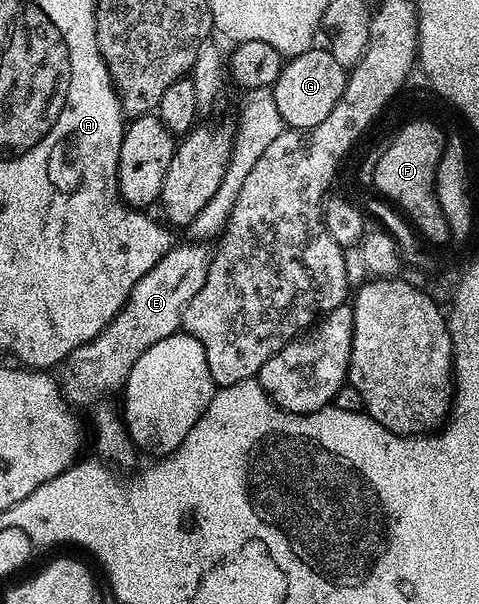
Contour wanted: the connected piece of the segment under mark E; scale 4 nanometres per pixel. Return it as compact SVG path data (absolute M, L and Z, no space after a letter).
M188 242L188 245L179 244L169 248L165 256L150 271L142 274L142 278L138 278L134 290L130 290L130 298L124 303L119 314L106 326L106 330L98 333L91 343L84 343L82 346L76 347L64 361L62 391L65 400L71 407L86 406L86 408L90 408L103 401L100 399L106 394L121 391L129 378L130 370L134 368L134 363L138 362L138 358L150 346L162 342L162 338L170 338L181 331L186 306L190 302L190 298L194 298L194 294L198 294L198 290L202 290L202 282L206 280L210 252L209 249L204 249L207 247L200 242Z

